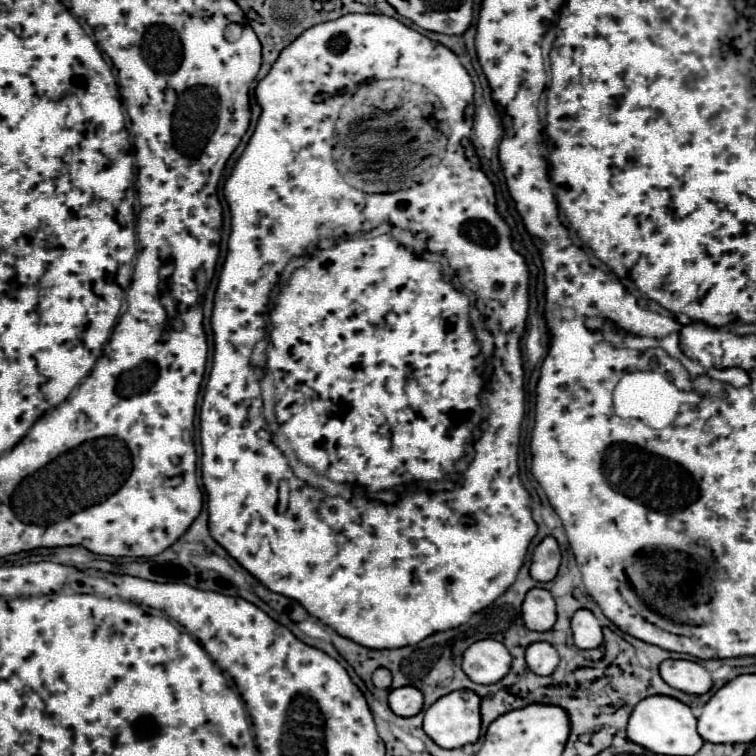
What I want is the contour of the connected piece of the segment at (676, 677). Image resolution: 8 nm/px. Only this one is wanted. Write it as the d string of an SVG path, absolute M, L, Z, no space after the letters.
M667 659L661 663L659 669L661 669L661 677L665 679L665 683L669 683L671 687L683 693L703 695L713 687L711 673L695 661Z

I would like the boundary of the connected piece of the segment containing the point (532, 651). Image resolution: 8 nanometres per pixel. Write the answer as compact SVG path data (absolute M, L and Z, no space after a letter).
M535 643L535 645L527 647L525 661L535 675L547 677L557 669L559 655L551 643Z

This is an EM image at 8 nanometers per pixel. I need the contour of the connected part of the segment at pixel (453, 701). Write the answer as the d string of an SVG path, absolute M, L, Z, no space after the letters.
M467 689L449 693L435 701L423 717L423 731L443 749L457 749L467 743L475 743L479 739L481 729L481 713L479 713L479 697Z

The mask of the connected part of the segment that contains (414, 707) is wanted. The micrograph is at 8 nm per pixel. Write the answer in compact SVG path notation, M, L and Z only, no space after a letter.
M399 687L389 693L389 707L399 717L413 717L423 709L423 695L415 687Z

